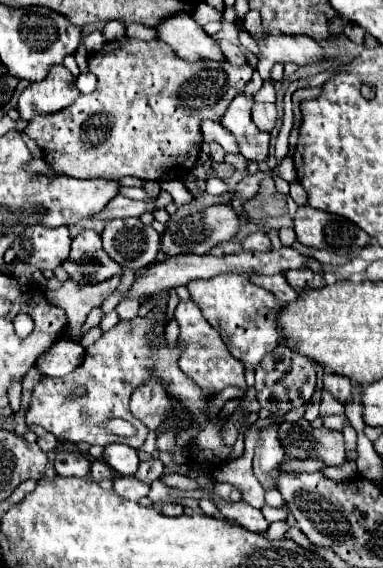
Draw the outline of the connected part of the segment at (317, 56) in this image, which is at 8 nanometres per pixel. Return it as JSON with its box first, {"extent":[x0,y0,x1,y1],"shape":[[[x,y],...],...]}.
{"extent":[254,35,324,103],"shape":[[[266,35],[266,37],[254,37],[258,45],[258,65],[256,71],[264,79],[262,89],[256,95],[256,101],[268,101],[274,103],[274,85],[270,71],[276,63],[298,63],[308,65],[312,61],[320,61],[324,57],[322,47],[308,35]]]}

